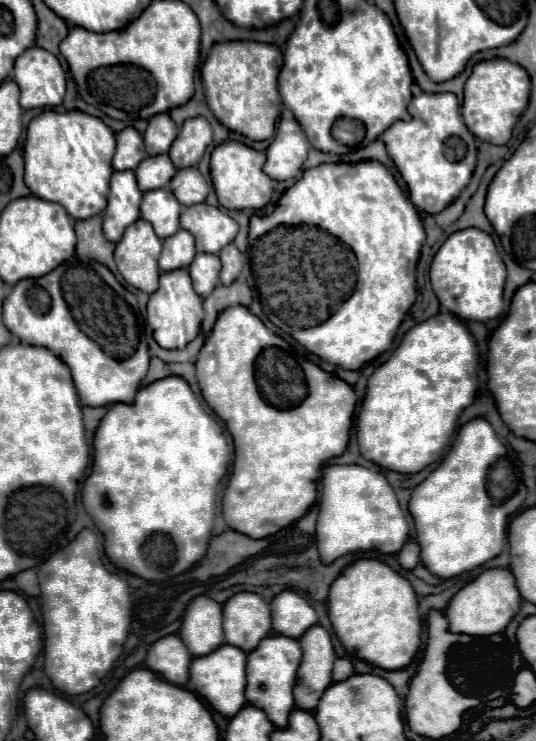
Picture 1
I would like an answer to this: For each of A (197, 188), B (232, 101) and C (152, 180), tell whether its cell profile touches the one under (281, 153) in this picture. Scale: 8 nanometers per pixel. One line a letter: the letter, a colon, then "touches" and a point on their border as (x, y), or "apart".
A: apart
B: touches (276, 127)
C: apart

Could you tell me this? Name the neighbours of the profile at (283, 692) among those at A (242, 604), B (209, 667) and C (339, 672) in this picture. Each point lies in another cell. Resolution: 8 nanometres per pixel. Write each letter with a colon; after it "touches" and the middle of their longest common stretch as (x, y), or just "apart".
A: touches (259, 643)
B: touches (246, 679)
C: apart

